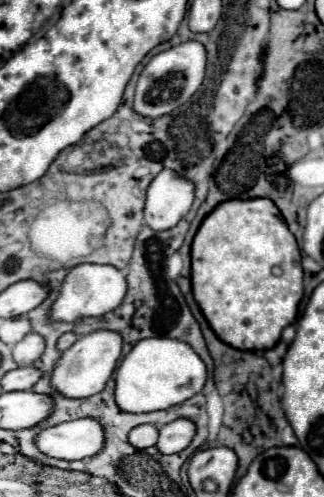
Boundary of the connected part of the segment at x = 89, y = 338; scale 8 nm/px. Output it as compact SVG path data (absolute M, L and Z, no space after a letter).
M97 329L97 331L77 339L75 345L71 345L67 351L63 351L59 365L51 373L53 387L59 393L63 393L65 397L73 397L73 399L91 397L91 395L103 391L107 379L111 377L111 373L121 357L121 347L123 347L123 339L119 337L119 333L111 333L107 329Z

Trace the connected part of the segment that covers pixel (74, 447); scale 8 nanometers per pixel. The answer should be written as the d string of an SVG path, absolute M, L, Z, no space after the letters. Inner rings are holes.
M75 419L49 427L37 435L39 451L57 459L85 459L103 449L105 433L95 419Z

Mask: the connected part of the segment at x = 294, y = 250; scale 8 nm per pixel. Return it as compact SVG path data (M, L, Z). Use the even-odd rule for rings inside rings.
M261 197L251 201L223 201L223 205L217 205L203 219L191 245L191 283L195 301L223 343L243 351L271 349L281 339L281 331L295 321L303 297L301 251L277 205Z

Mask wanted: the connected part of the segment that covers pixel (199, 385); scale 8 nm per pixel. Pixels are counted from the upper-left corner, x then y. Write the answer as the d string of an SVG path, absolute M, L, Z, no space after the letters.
M151 337L139 341L121 361L115 381L115 401L121 411L149 413L169 409L201 393L207 381L207 367L185 341L171 337Z

